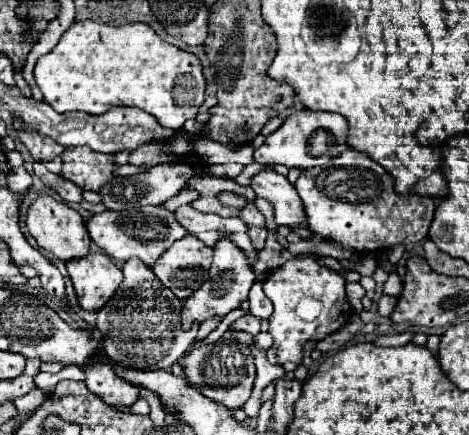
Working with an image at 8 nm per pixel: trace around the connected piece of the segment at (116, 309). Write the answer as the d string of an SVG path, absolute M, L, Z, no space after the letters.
M125 262L123 266L123 282L117 292L129 292L127 296L113 296L97 314L97 328L105 334L105 352L113 362L121 362L121 366L133 366L133 370L169 370L173 362L189 348L189 344L197 336L197 326L189 330L181 330L181 306L183 302L175 298L175 294L161 284L161 280L147 268L143 262Z

